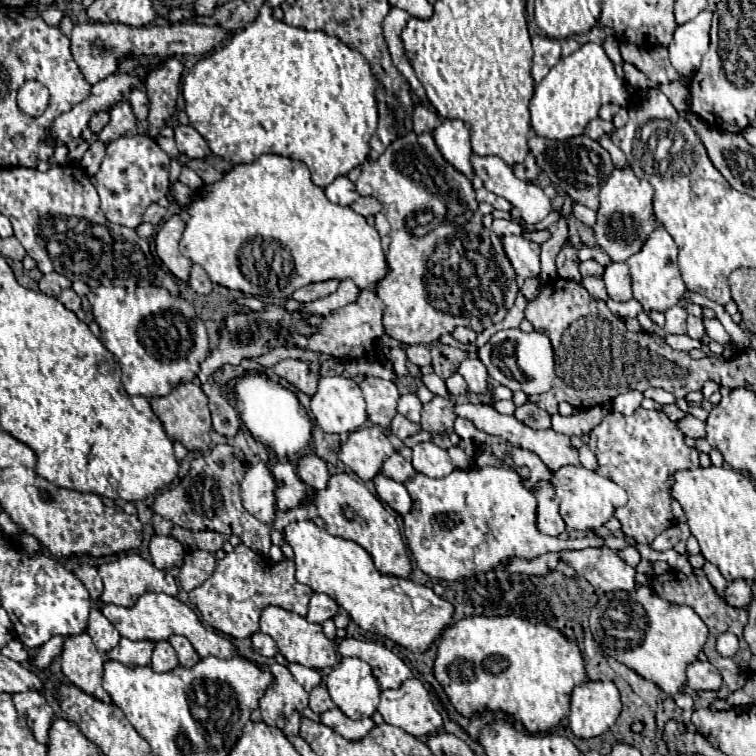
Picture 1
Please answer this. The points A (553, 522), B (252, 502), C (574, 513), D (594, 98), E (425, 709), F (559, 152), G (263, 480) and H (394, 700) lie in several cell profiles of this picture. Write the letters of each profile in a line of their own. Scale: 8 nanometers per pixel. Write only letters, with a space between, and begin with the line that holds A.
A
B G
C
D
E H
F

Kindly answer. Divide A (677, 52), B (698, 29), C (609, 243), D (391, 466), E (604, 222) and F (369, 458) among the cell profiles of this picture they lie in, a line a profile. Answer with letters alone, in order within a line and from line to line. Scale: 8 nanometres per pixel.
A B
C E
D
F

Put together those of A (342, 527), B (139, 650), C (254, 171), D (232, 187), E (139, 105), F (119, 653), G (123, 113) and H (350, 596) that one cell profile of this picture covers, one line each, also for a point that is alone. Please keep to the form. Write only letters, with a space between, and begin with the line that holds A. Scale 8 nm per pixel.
A
B F
C D
E
G
H

